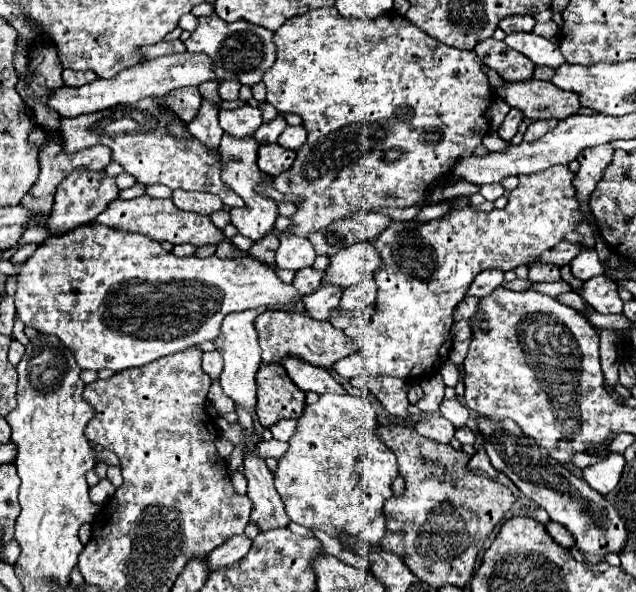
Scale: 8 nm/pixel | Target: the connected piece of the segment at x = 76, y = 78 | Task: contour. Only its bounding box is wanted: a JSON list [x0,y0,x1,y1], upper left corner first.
[63,70,97,86]

